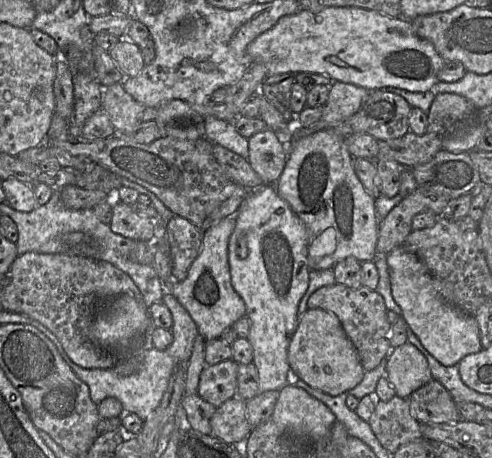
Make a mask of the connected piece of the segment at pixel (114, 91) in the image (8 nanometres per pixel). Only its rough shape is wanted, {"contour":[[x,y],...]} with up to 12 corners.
{"contour":[[122,82],[103,87],[101,109],[115,130],[131,131],[145,108]]}

